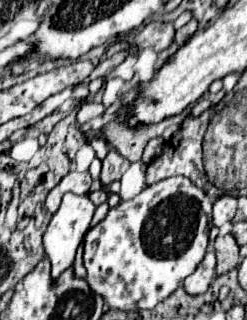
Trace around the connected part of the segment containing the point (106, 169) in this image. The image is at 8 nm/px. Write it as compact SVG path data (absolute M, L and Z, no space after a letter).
M109 150L107 158L103 160L103 170L101 170L101 184L111 186L115 180L123 176L123 172L129 168L129 162L123 160L115 150Z

